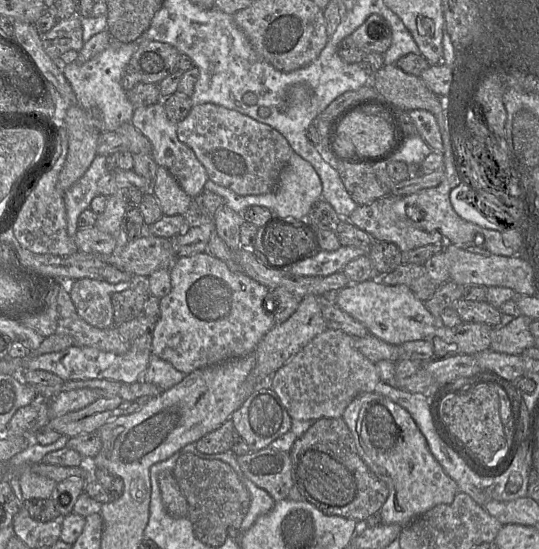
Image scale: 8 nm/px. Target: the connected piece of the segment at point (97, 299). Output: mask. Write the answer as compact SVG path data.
M82 278L68 284L68 292L78 315L88 324L106 329L114 326L112 295L131 287L130 281L112 284Z

